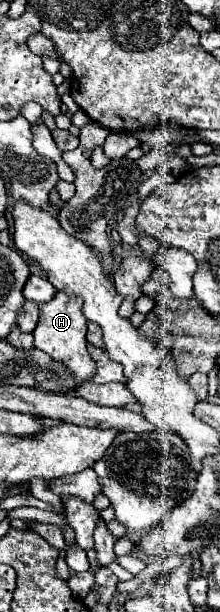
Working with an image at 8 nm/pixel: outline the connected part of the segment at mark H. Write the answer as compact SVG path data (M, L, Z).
M58 291L52 301L40 305L40 321L34 329L34 347L50 355L52 361L62 363L78 381L92 381L96 375L96 365L86 349L86 325L88 321L82 313L82 299Z

